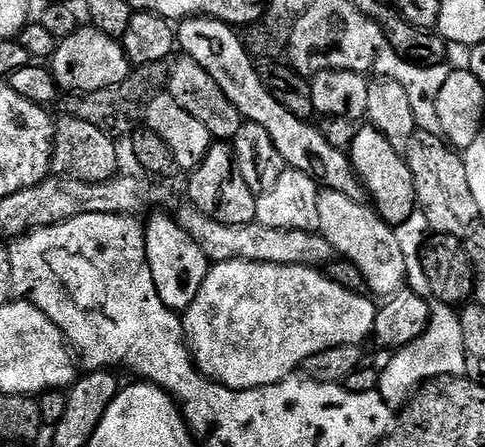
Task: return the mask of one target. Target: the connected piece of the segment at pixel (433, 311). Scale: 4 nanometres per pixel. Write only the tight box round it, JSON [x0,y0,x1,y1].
[376,300,465,411]

